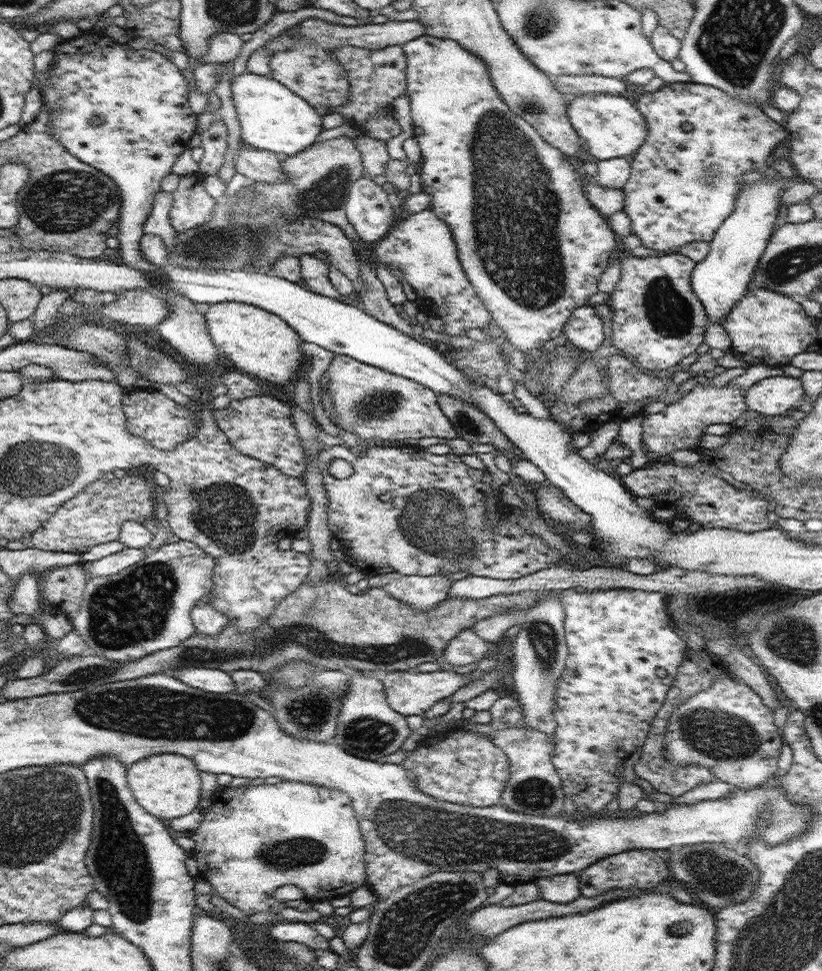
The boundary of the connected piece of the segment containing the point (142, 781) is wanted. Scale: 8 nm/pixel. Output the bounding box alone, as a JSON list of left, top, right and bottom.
[127,753,201,821]

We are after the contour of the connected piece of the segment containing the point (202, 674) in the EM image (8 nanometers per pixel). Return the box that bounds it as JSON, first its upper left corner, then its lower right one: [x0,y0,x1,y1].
[172,668,239,694]

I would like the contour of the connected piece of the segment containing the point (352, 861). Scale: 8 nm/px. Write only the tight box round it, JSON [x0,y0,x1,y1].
[187,780,367,916]

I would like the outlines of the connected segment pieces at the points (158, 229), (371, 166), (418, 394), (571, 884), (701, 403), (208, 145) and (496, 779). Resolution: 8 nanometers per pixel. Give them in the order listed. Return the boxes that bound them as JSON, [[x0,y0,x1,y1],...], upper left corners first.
[[144,192,177,254],[356,136,391,179],[324,355,460,442],[536,873,580,904],[642,384,748,461],[199,121,228,178],[400,726,510,808]]

